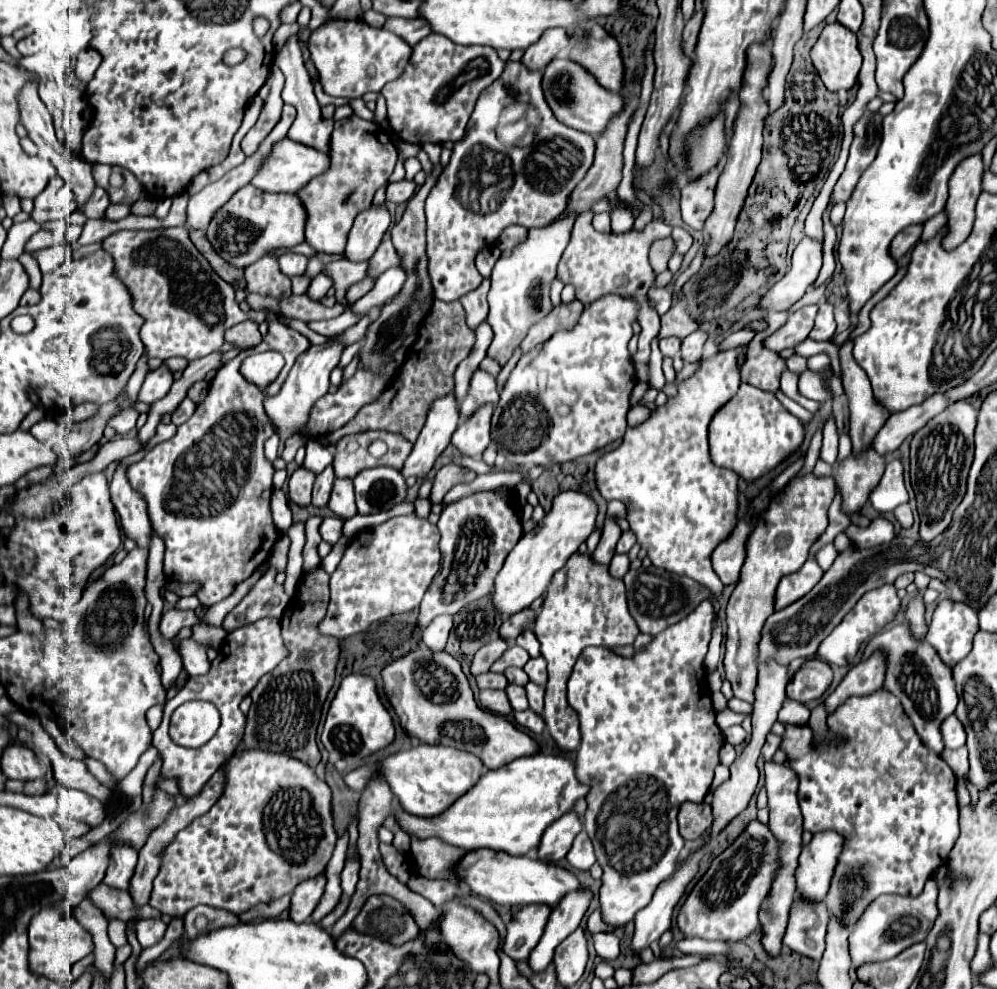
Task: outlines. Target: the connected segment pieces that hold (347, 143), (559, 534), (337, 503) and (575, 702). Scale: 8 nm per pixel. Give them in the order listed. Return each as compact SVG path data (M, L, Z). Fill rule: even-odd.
M351 116L335 122L329 152L331 168L319 178L313 178L297 196L303 200L309 214L305 240L321 254L343 254L355 216L367 210L373 202L373 194L389 182L397 164L397 148L389 134L385 134L375 122Z
M565 490L555 496L551 510L537 524L535 532L523 534L519 538L519 542L509 552L503 568L497 574L493 604L503 618L509 618L511 614L523 610L525 606L529 606L533 600L541 598L547 592L553 574L565 566L567 558L575 554L579 546L595 530L597 514L599 514L597 502L583 492Z
M337 478L335 480L331 500L329 500L329 508L331 508L331 512L335 512L341 518L353 518L357 514L351 478Z
M705 600L691 614L687 614L681 622L665 628L661 634L653 636L653 640L649 644L645 644L641 650L635 650L635 654L631 658L617 656L609 648L603 648L603 646L589 646L577 658L577 664L575 664L573 674L569 678L569 684L567 684L569 686L569 690L567 690L569 704L579 714L579 720L581 720L581 746L577 750L577 760L575 760L577 778L581 782L587 782L593 786L587 796L587 814L585 814L583 826L593 842L597 862L603 868L603 878L601 878L603 884L599 888L599 904L601 904L599 910L601 910L603 922L609 926L615 926L615 928L631 922L633 916L649 904L659 882L665 882L665 878L669 878L669 874L673 874L675 862L685 846L685 840L679 836L679 830L677 830L679 806L683 802L703 802L703 798L713 782L713 770L719 764L719 750L725 740L723 740L723 734L715 722L711 692L709 692L709 686L705 680L705 654L707 654L707 644L711 640L711 624L713 624L713 604L709 600Z

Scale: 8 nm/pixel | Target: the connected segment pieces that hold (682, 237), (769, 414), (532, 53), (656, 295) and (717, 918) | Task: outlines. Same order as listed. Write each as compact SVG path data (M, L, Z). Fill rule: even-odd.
M673 228L671 238L673 238L673 242L675 242L675 254L685 254L685 252L689 250L691 242L693 242L691 236L689 236L689 232L683 230L683 228Z
M741 382L737 394L717 410L709 424L709 450L717 466L737 472L745 480L755 480L781 464L803 442L803 424L789 414L773 392Z
M549 28L539 42L535 42L533 46L529 46L521 58L521 64L529 66L529 70L545 70L545 66L557 56L557 52L561 52L563 48L567 48L571 42L565 34L565 30L561 28Z
M651 286L649 292L647 292L647 298L655 304L655 310L657 314L665 314L669 308L671 308L671 292L667 288L655 288Z
M757 818L751 820L739 838L713 860L709 870L687 894L677 916L681 934L685 938L697 936L705 940L725 940L735 944L755 930L761 930L759 908L761 902L769 896L773 874L777 874L779 866L781 860L775 834Z

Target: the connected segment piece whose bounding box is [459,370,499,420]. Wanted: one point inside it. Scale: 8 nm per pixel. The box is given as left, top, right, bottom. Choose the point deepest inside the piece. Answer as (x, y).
(482, 390)

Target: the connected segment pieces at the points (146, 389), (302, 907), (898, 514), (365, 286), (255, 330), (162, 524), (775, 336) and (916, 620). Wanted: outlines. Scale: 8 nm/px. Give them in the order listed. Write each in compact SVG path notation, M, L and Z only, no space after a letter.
M159 366L157 370L147 372L147 378L139 392L139 402L153 404L161 400L163 396L167 396L171 384L173 384L173 374L167 370L167 366Z
M321 874L321 878L309 878L297 886L297 890L291 896L291 920L293 922L305 922L317 908L323 892L325 892L327 876Z
M909 504L897 506L897 510L893 510L893 514L895 514L895 518L897 518L897 522L901 524L903 530L909 530L913 526L913 514L911 514Z
M361 280L361 282L353 284L353 286L347 290L347 300L349 300L349 304L353 304L355 300L359 300L367 290L371 290L371 286L373 286L373 280Z
M245 320L225 332L227 342L233 342L237 348L253 348L261 342L259 326L253 320Z
M269 314L267 320L269 332L259 352L281 352L285 366L279 376L265 390L245 380L239 368L255 350L241 352L217 370L205 402L177 428L177 434L127 468L129 484L145 498L151 526L165 542L165 576L179 582L201 582L201 604L205 606L221 602L239 582L247 580L269 558L279 538L269 512L275 470L263 454L263 442L273 434L273 426L263 410L263 398L279 392L293 362L311 344L297 330L277 322L277 316Z
M817 304L799 308L795 314L791 314L791 318L787 320L785 326L781 326L777 332L773 332L771 336L767 336L763 340L763 346L773 352L781 352L785 348L795 348L799 342L803 342L809 336L815 314L817 314Z
M921 592L911 600L911 604L909 604L909 608L907 608L907 612L905 612L905 620L907 620L907 624L911 626L911 630L913 630L913 634L915 636L925 636L925 632L927 632L927 624L925 624L925 608L923 608L923 596L921 596Z

